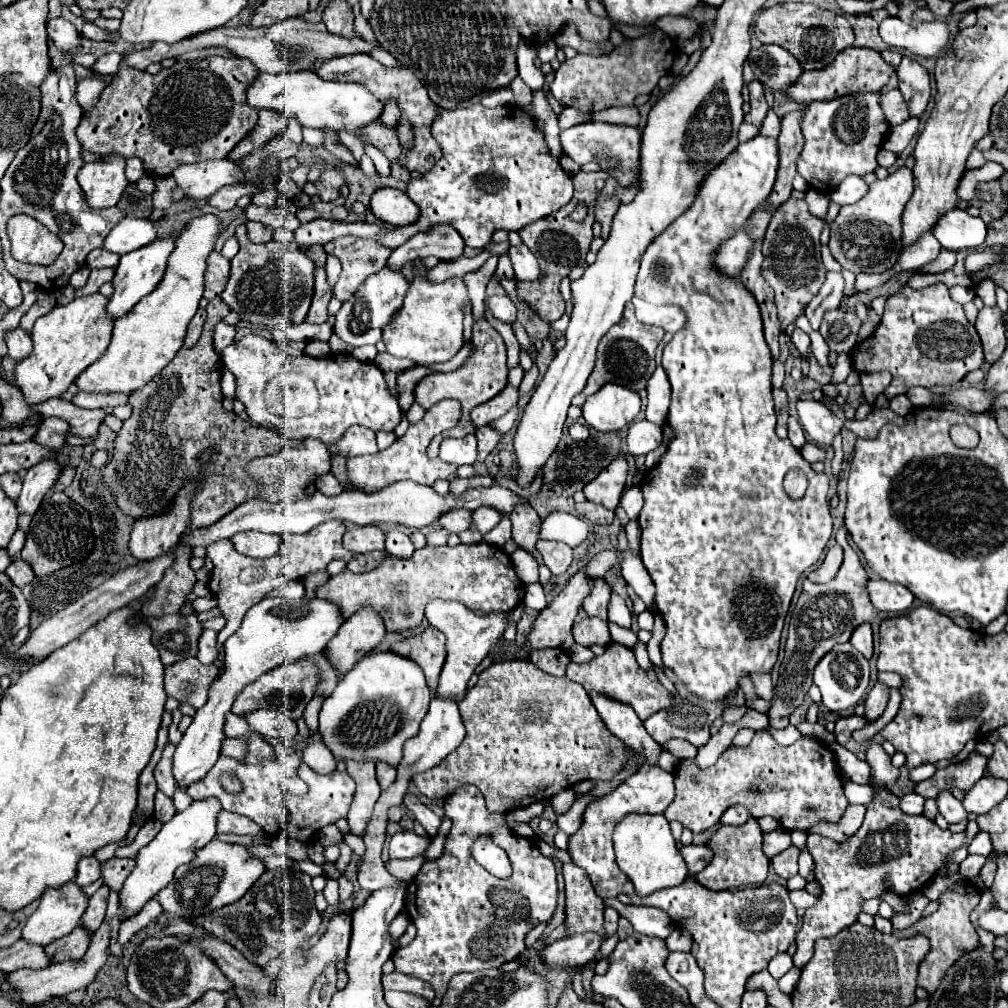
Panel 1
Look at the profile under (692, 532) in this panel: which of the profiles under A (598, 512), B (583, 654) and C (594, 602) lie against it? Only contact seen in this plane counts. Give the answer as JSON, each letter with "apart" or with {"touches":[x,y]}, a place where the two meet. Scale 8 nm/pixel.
{"A":"apart","B":"apart","C":"apart"}

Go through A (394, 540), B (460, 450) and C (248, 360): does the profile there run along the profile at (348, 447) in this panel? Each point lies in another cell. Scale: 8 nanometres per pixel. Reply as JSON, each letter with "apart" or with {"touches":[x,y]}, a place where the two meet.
{"A":"apart","B":"apart","C":{"touches":[349,427]}}

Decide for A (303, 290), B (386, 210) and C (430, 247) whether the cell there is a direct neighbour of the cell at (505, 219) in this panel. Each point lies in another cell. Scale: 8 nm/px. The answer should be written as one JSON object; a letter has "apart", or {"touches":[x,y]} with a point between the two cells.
{"A":{"touches":[298,244]},"B":{"touches":[418,216]},"C":{"touches":[431,227]}}

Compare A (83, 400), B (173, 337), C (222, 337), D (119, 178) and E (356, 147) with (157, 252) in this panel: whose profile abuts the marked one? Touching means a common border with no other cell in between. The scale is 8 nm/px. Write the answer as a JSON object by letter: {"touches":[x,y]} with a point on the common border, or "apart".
{"A":"apart","B":{"touches":[156,286]},"C":"apart","D":"apart","E":"apart"}

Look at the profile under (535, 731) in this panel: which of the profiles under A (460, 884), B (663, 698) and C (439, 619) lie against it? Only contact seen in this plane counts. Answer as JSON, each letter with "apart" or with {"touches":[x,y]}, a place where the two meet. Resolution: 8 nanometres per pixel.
{"A":{"touches":[480,793]},"B":{"touches":[577,683]},"C":{"touches":[464,695]}}

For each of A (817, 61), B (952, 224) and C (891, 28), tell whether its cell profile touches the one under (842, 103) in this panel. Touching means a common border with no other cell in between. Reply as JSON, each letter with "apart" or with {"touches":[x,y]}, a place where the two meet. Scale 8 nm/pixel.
{"A":"apart","B":"apart","C":"apart"}

